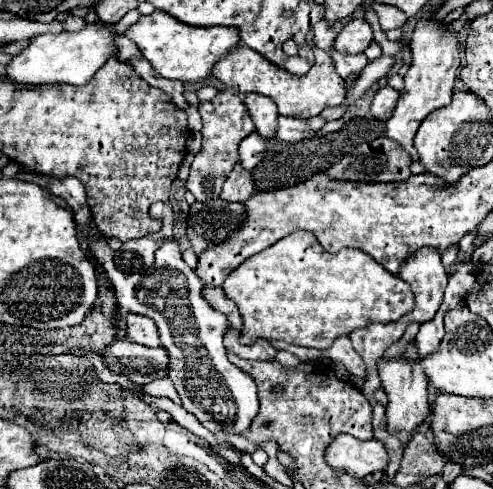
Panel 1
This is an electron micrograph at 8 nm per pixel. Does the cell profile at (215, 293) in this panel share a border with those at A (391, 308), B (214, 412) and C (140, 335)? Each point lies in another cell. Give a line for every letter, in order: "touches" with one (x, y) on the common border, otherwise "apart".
A: touches (235, 304)
B: touches (213, 306)
C: apart

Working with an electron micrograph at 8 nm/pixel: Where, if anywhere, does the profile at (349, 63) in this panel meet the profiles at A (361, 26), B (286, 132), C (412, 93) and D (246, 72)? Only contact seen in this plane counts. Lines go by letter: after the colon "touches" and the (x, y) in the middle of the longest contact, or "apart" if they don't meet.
A: touches (346, 53)
B: apart
C: apart
D: touches (335, 67)

